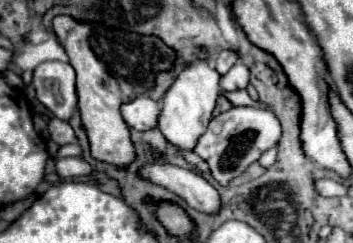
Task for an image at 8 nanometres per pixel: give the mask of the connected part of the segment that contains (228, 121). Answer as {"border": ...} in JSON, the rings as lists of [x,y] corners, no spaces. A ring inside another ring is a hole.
{"border":[[[234,106],[228,112],[222,112],[220,116],[210,120],[208,130],[198,138],[194,152],[210,164],[216,182],[220,186],[226,186],[234,176],[242,174],[250,164],[254,164],[262,152],[266,152],[272,146],[278,146],[280,136],[282,126],[272,110]]]}

